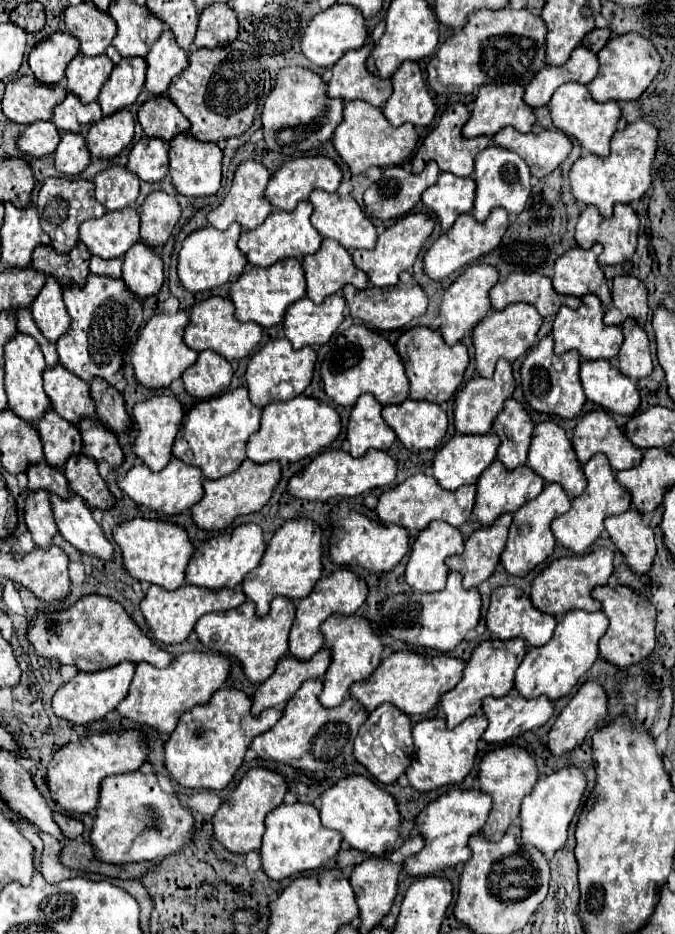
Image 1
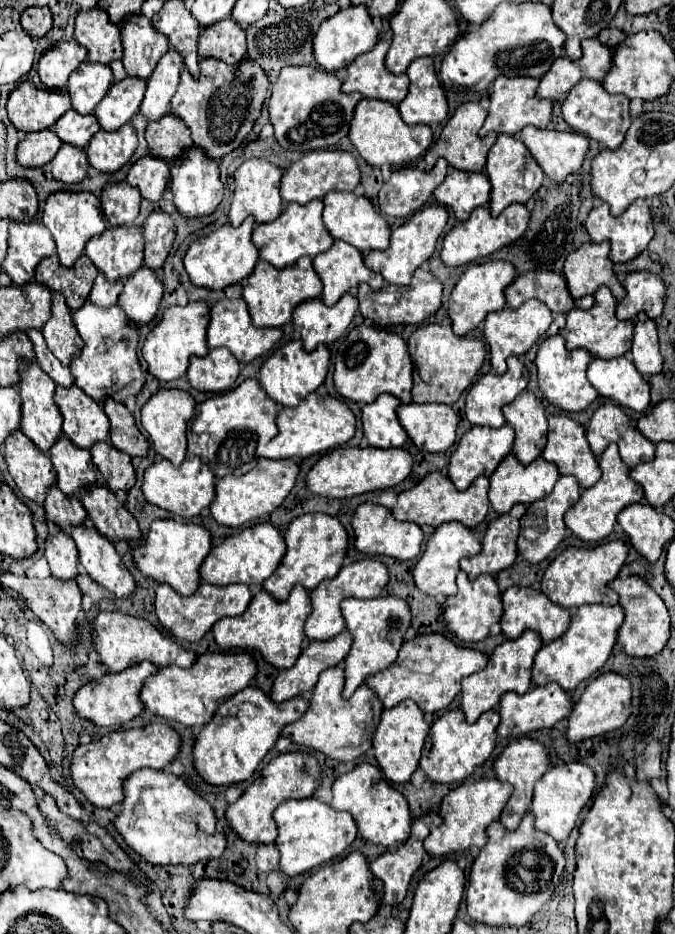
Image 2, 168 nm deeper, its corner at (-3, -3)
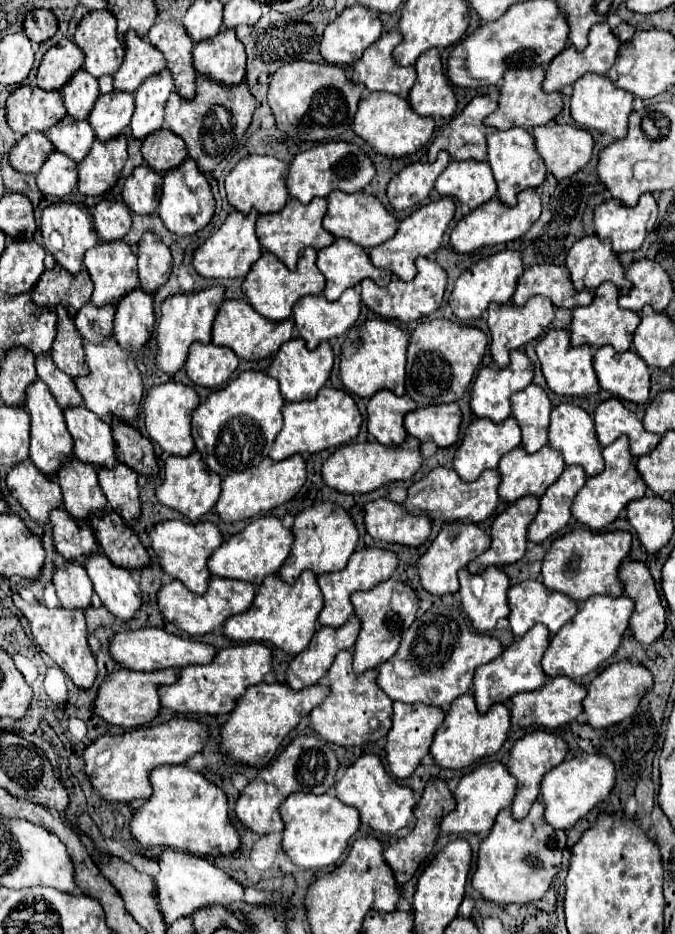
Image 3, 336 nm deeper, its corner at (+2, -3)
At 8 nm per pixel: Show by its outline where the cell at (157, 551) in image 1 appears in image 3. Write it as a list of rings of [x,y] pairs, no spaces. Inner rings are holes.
[[[162,521],[150,531],[150,541],[154,553],[160,557],[160,565],[164,573],[182,581],[190,591],[204,593],[210,581],[208,559],[216,547],[222,545],[224,537],[214,523],[184,523],[184,521]]]

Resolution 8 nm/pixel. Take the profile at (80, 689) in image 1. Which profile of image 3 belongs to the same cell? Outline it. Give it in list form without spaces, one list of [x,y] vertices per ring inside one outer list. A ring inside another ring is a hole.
[[[118,669],[112,671],[104,683],[100,685],[98,699],[96,699],[96,715],[102,717],[104,721],[118,725],[118,727],[140,727],[150,723],[158,713],[160,713],[160,697],[158,697],[158,687],[170,685],[178,679],[176,669],[164,669],[164,671],[130,671],[130,669]]]

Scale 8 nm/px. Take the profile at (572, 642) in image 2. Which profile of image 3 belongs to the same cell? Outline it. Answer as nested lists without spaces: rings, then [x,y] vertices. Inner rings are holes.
[[[594,595],[588,601],[584,601],[578,609],[578,615],[562,627],[556,635],[552,635],[552,641],[544,653],[542,667],[548,677],[566,675],[574,681],[580,681],[584,675],[598,669],[600,663],[604,663],[608,657],[612,657],[622,641],[624,631],[628,629],[628,619],[634,613],[634,601],[626,595],[620,597],[604,597]]]

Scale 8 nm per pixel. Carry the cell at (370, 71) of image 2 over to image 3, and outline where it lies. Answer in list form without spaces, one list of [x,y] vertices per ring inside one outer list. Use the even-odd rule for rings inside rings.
[[[384,33],[378,43],[372,43],[362,59],[354,63],[352,81],[366,85],[368,91],[408,95],[416,81],[416,69],[412,65],[402,67],[394,61],[392,51],[398,43],[402,43],[402,33]]]

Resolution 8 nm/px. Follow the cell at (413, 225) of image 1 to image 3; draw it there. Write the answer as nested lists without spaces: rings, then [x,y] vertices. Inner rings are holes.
[[[442,197],[434,203],[428,203],[420,209],[416,209],[410,217],[406,217],[400,227],[398,227],[398,233],[388,239],[386,243],[382,243],[380,247],[374,247],[370,249],[370,259],[376,267],[382,267],[382,269],[390,269],[398,279],[402,281],[410,281],[414,279],[416,275],[416,257],[430,257],[442,243],[442,237],[444,237],[444,231],[448,229],[450,221],[454,219],[454,211],[456,211],[456,205],[450,197]]]

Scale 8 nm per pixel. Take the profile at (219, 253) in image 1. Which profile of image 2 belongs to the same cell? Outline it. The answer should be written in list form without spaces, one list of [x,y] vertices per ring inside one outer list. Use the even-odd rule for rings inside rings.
[[[247,217],[235,229],[231,225],[223,225],[221,229],[193,241],[183,259],[183,265],[185,265],[185,271],[191,279],[191,283],[197,287],[207,287],[207,289],[225,289],[227,285],[247,279],[251,275],[255,263],[259,261],[259,253],[257,253],[255,245],[251,243],[253,227],[255,227],[255,219]]]

